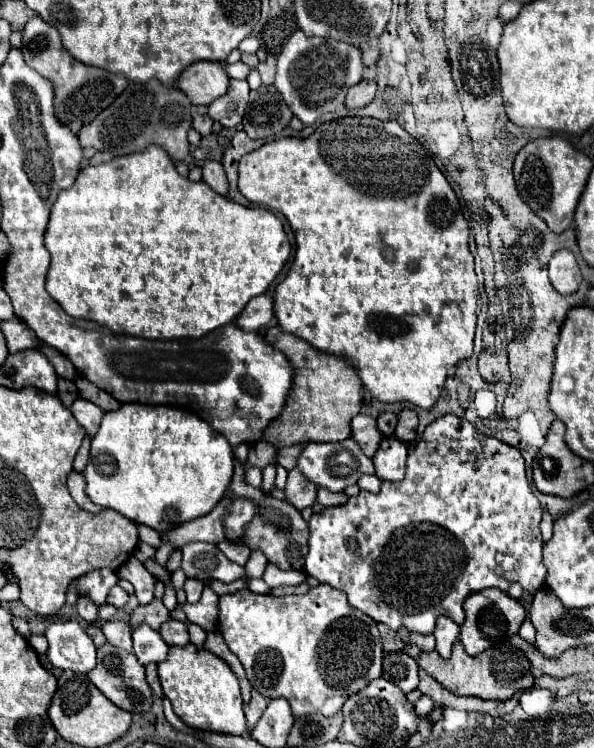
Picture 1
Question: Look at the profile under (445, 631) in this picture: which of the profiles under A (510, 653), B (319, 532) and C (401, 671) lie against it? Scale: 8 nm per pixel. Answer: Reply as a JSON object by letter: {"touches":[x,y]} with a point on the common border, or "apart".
{"A":{"touches":[450,651]},"B":{"touches":[447,617]},"C":"apart"}

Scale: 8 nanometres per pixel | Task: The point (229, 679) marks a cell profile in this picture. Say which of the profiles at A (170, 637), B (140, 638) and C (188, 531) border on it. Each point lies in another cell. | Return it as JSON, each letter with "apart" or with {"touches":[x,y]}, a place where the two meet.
{"A":{"touches":[180,645]},"B":{"touches":[165,656]},"C":"apart"}

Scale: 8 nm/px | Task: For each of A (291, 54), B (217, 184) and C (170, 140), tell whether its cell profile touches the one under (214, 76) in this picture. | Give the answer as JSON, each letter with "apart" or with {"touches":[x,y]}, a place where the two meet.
{"A":"apart","B":"apart","C":{"touches":[185,95]}}

